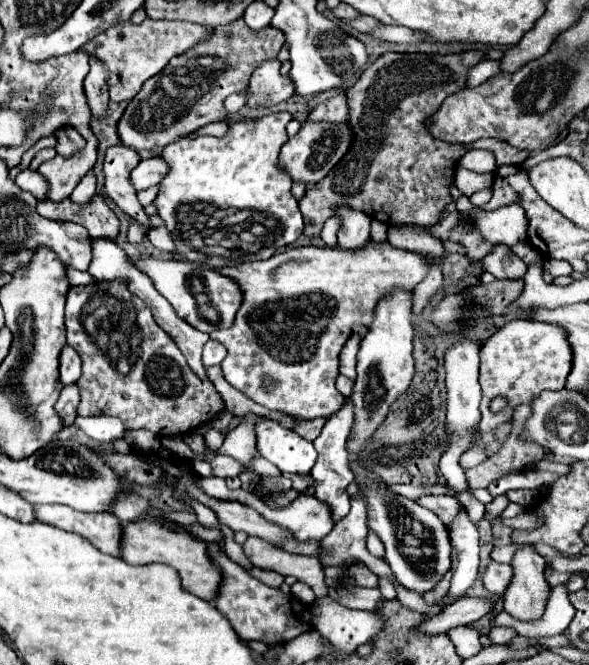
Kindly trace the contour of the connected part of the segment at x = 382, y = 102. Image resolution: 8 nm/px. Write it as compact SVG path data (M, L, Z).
M468 50L460 54L428 56L428 54L400 54L386 52L374 64L366 66L356 84L348 90L348 126L352 128L352 144L346 156L324 180L306 190L306 196L298 202L304 216L304 234L318 236L324 220L332 216L334 206L350 204L366 212L370 218L390 226L402 224L436 224L440 212L452 202L450 178L458 160L468 152L468 144L450 144L434 140L424 130L424 120L434 114L446 96L462 90L472 66L484 60L484 52Z

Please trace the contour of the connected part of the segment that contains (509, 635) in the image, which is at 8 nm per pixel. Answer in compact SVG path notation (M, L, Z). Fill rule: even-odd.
M492 628L492 630L486 634L486 638L490 640L492 646L496 646L496 644L506 644L506 642L510 642L514 636L516 636L516 630L514 630L514 628Z

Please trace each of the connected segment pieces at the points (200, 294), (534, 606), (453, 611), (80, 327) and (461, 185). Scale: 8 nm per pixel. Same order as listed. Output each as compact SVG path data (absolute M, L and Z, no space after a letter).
M136 260L138 268L150 276L156 290L174 306L176 314L186 320L190 326L198 328L200 332L212 332L218 328L230 328L234 324L234 316L242 306L242 290L240 284L224 276L200 262L186 262L186 260Z
M522 546L510 564L514 568L514 580L502 596L504 610L522 622L542 618L552 590L544 580L546 560L532 546Z
M464 596L462 600L456 600L454 604L446 606L444 612L426 618L422 624L416 626L416 632L422 634L446 634L452 628L458 626L470 626L472 622L480 620L484 614L492 610L492 602L488 598L470 598Z
M112 280L96 282L92 286L72 286L66 294L64 322L68 344L74 346L82 358L82 376L76 382L82 396L78 406L80 416L110 414L118 416L126 430L146 428L156 436L176 436L186 434L204 422L208 424L222 408L222 398L212 382L202 382L194 376L174 340L154 322L150 308L128 292L126 282Z
M458 168L458 190L464 196L472 196L476 190L482 190L486 186L490 186L494 182L494 174L478 174L478 172L470 172L464 168Z

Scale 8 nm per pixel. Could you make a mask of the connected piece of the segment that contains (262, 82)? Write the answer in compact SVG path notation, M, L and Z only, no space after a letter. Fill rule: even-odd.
M276 58L262 62L254 70L250 84L246 88L248 108L254 108L254 110L272 108L280 102L286 102L294 94L294 88L290 88L290 78L280 76L278 70L280 70L280 62Z

